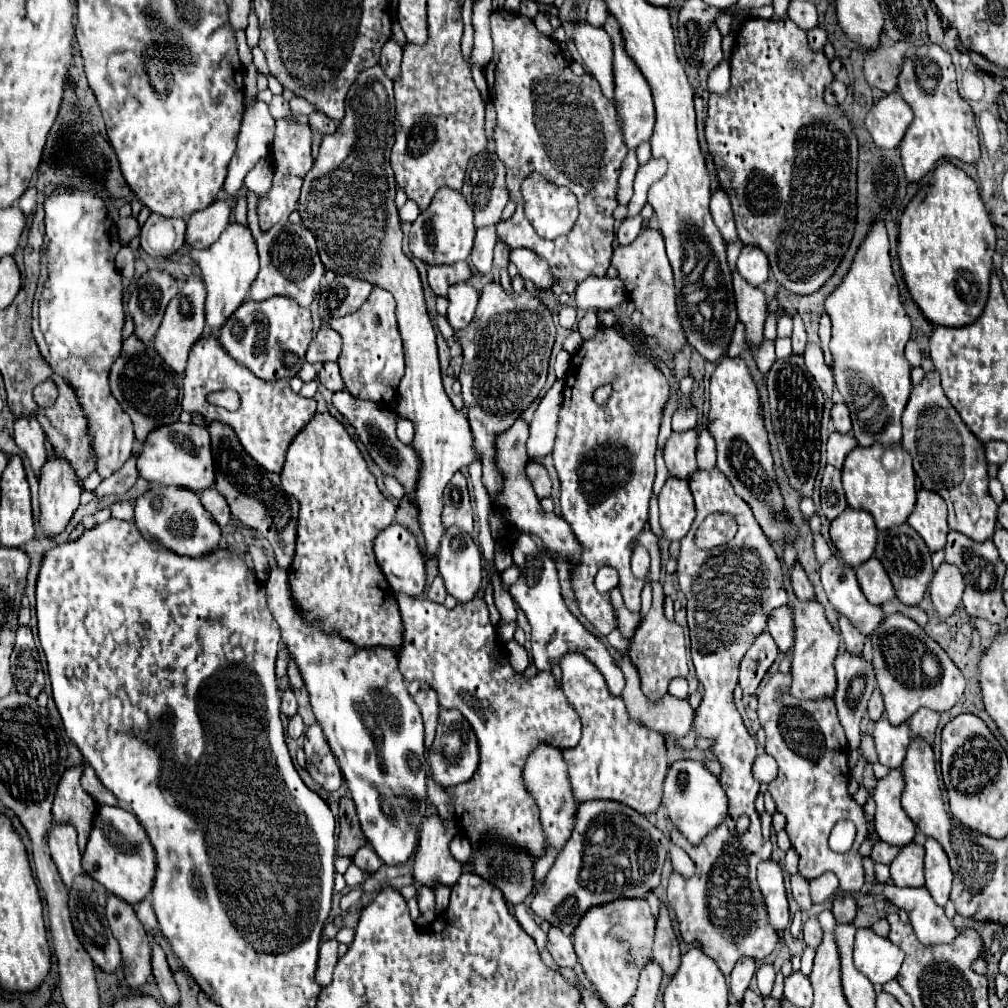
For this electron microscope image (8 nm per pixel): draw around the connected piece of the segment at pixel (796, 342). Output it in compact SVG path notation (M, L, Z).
M799 315L793 321L793 337L791 337L791 341L793 341L793 353L803 355L803 349L805 349L805 343L807 343L807 335L805 335L805 325L803 325Z

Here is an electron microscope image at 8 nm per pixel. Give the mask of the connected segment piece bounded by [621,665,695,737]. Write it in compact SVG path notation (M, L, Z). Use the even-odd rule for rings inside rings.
M621 665L621 671L625 675L625 689L621 697L633 719L641 721L649 729L659 731L663 735L683 737L689 731L695 713L687 699L677 699L668 693L653 704L641 693L641 687L635 679L637 675L635 667Z

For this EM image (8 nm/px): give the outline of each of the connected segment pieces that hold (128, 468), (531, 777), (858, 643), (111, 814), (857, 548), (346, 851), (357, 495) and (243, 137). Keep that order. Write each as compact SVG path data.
M135 441L133 455L127 459L127 463L121 469L117 469L109 479L103 479L103 483L95 491L99 497L105 497L105 495L123 495L127 489L131 489L135 485L135 481L139 479L135 459L141 453L141 447L143 445L139 441Z
M539 745L531 751L525 771L523 771L523 779L527 785L527 791L533 795L533 799L537 801L537 807L541 811L541 823L547 835L547 841L551 843L547 849L547 855L543 855L537 863L535 863L535 885L541 883L545 879L545 875L549 873L551 865L557 859L559 849L563 849L563 845L567 843L567 839L571 837L573 825L575 825L575 813L577 813L577 801L571 793L571 783L567 777L567 763L563 761L563 751L551 745Z
M841 617L841 619L839 619L839 629L841 629L841 637L845 639L847 651L851 651L851 653L861 653L861 651L863 651L865 635L859 633L859 629L855 629L855 627L847 621L847 617Z
M99 805L87 849L83 853L83 869L95 881L99 881L107 889L107 893L119 897L129 905L137 905L149 895L155 877L155 851L145 829L131 811Z
M845 509L831 521L829 537L837 547L837 553L851 565L857 567L867 561L875 551L877 529L869 513Z
M343 797L339 803L339 839L337 839L337 855L339 857L353 857L363 845L367 845L367 839L363 837L355 805L351 797Z
M315 413L293 439L281 485L301 505L289 589L303 619L317 621L325 633L337 631L359 649L381 645L399 653L403 645L401 615L373 555L373 539L393 523L395 505L379 491L355 441L331 413Z
M255 99L253 107L247 105L245 119L241 123L241 133L237 137L237 151L229 163L229 173L223 183L227 195L235 195L243 187L245 175L251 167L271 151L271 141L275 133L275 121L265 103Z

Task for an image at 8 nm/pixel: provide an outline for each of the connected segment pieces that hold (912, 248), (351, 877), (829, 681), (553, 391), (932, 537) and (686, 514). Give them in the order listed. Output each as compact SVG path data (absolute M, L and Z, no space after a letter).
M941 163L933 173L931 185L919 189L899 221L899 263L913 301L919 305L923 315L937 327L965 327L973 323L981 317L987 305L993 255L995 227L983 207L977 183L953 163Z
M351 863L343 877L345 877L345 881L347 881L347 885L349 885L349 887L357 887L357 885L361 885L369 875L367 875L365 871L359 871L359 869Z
M797 601L793 617L795 617L795 645L793 645L793 665L791 665L793 685L789 693L793 697L813 699L813 701L823 697L833 699L837 685L833 661L839 647L839 635L829 625L823 605L819 601Z
M557 379L541 399L529 423L527 453L530 458L544 457L551 453L557 431L557 413L561 409L561 403L563 403L563 381Z
M921 489L917 493L917 505L909 515L907 523L923 537L931 553L945 549L947 533L949 533L947 505L937 493Z
M669 477L659 495L659 523L665 539L679 541L691 529L695 519L695 501L691 497L689 481Z

